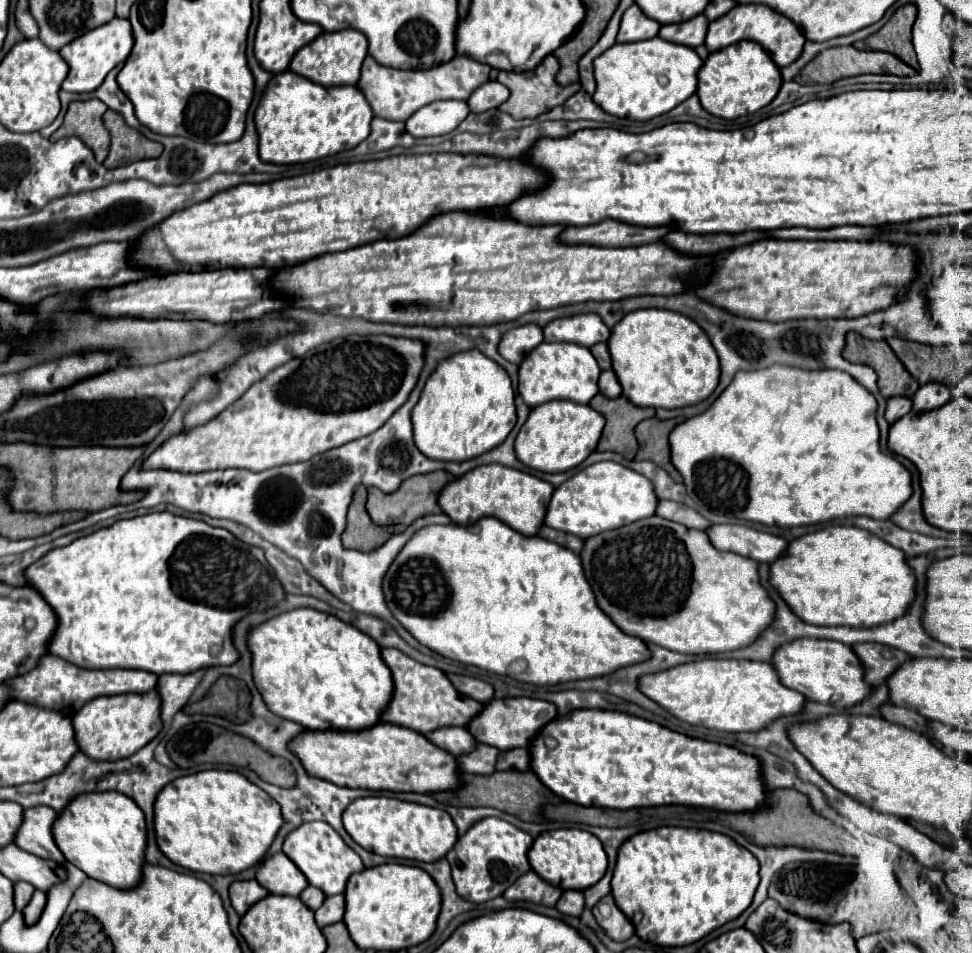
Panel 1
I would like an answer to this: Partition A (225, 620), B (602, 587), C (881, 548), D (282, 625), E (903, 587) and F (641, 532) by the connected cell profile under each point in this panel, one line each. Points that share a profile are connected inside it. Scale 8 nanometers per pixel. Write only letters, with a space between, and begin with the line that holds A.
A
B F
C E
D

